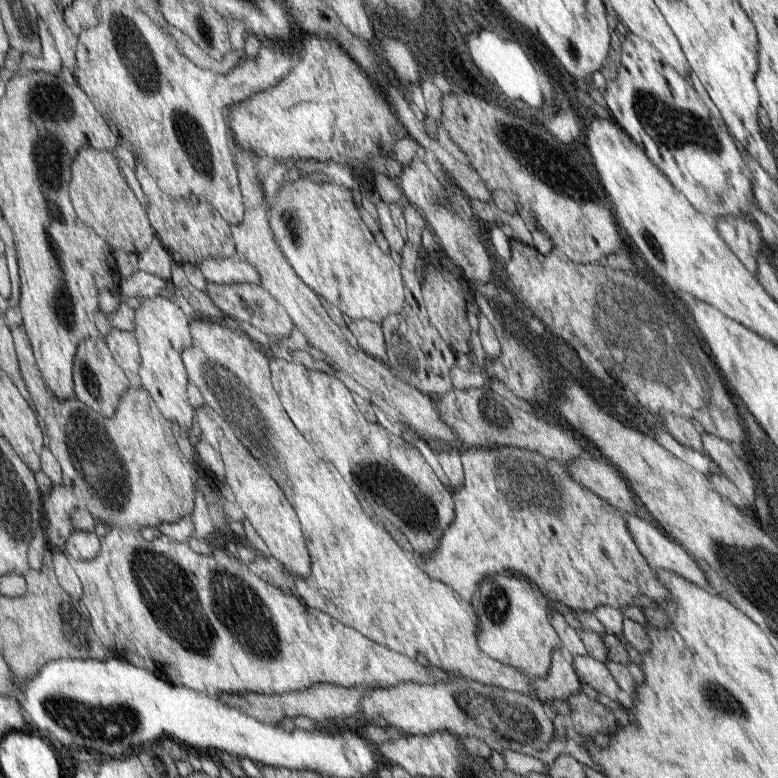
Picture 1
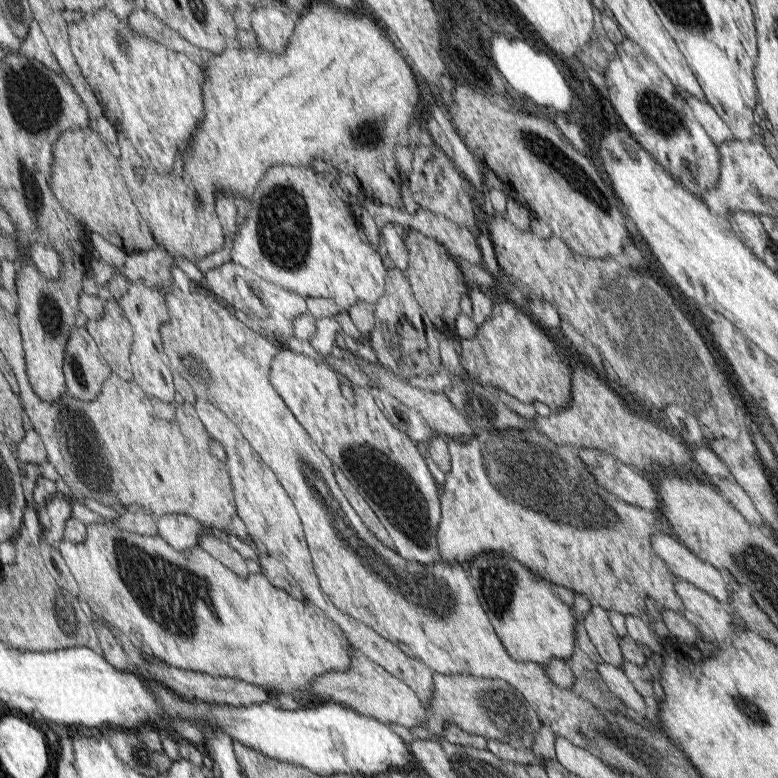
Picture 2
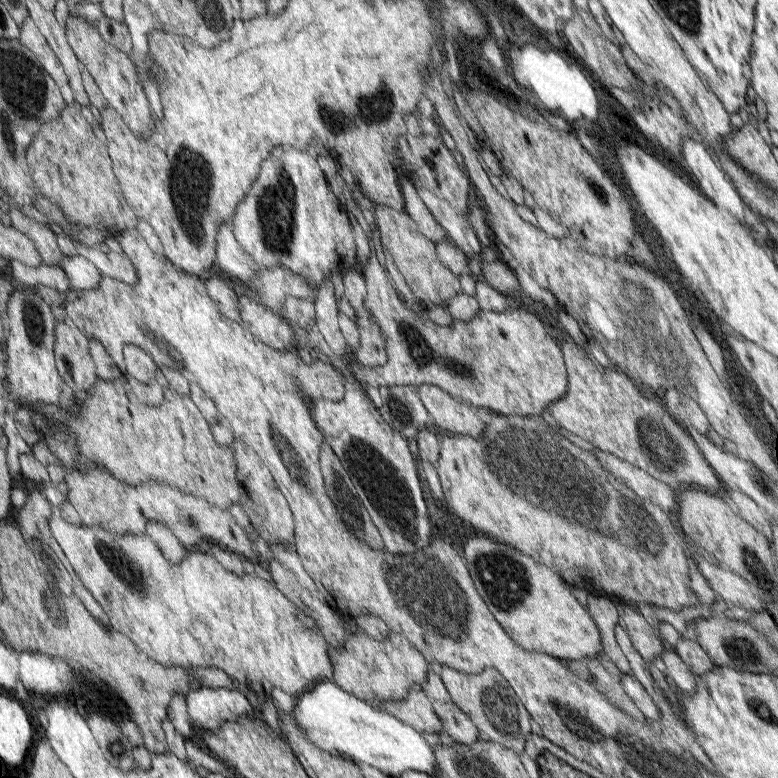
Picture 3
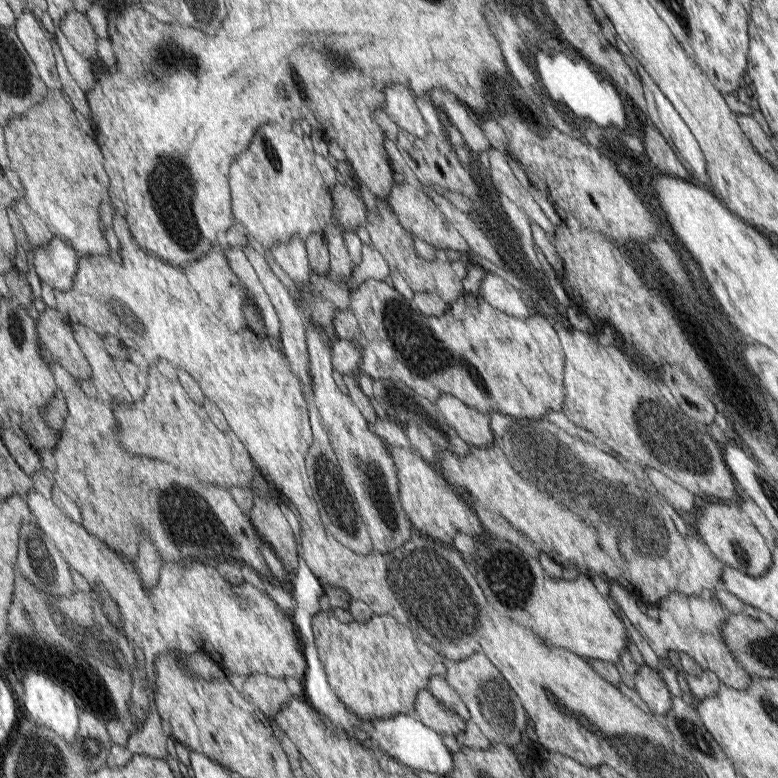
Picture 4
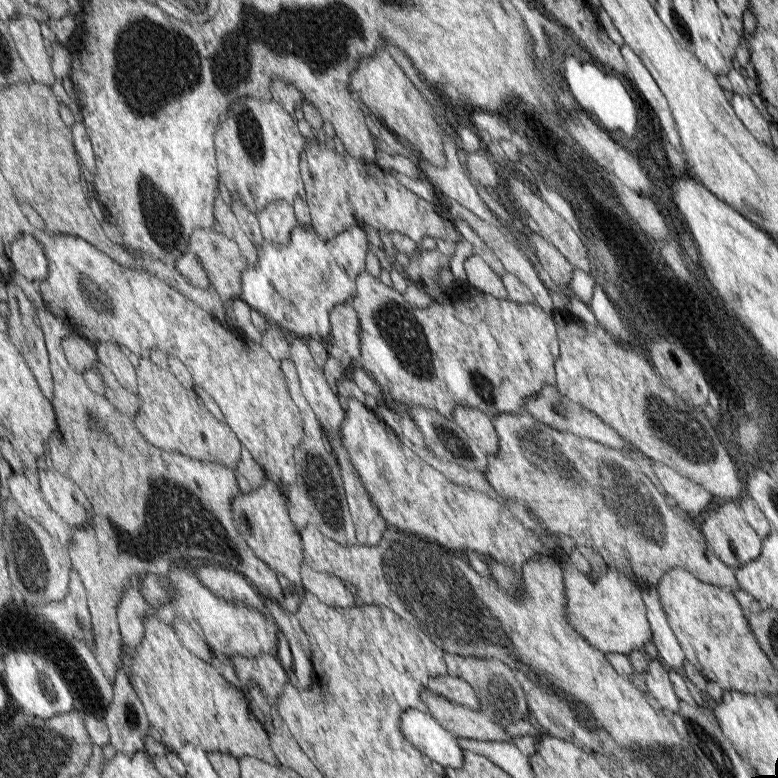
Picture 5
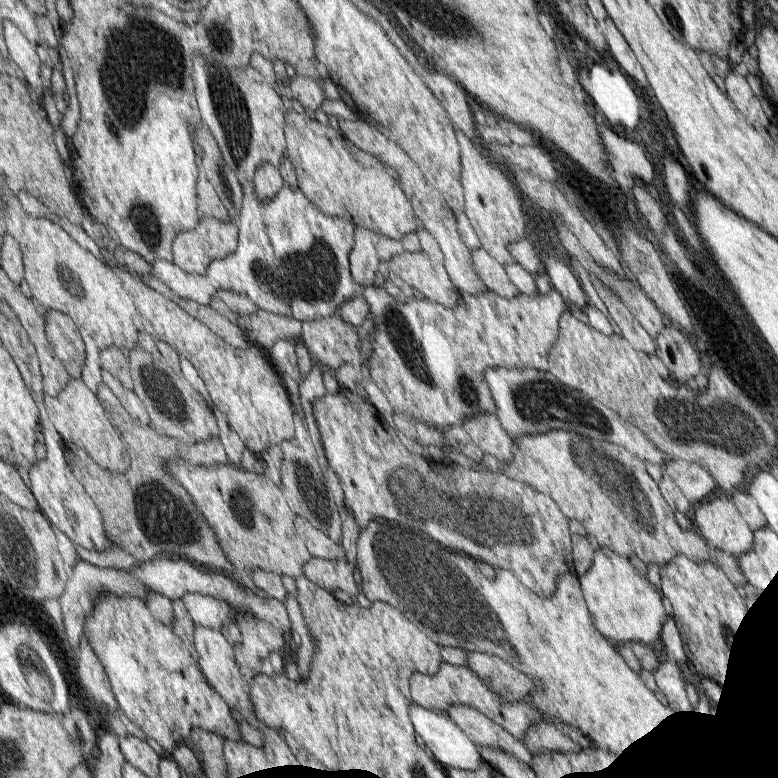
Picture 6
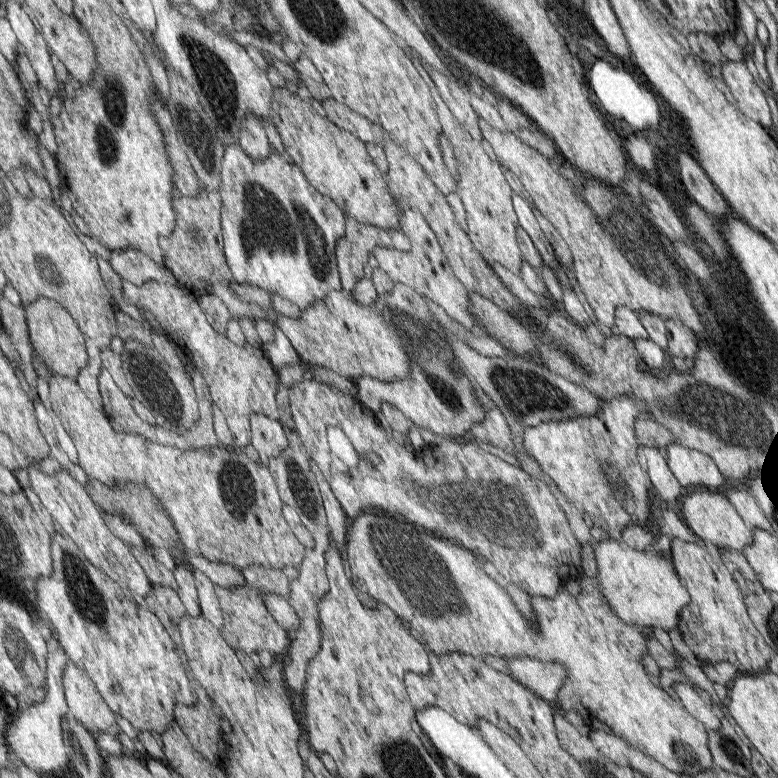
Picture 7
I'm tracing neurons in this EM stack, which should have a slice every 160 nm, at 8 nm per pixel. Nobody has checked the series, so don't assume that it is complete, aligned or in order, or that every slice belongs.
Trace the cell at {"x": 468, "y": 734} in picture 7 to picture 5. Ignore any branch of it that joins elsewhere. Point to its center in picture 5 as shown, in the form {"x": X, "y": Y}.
{"x": 421, "y": 730}

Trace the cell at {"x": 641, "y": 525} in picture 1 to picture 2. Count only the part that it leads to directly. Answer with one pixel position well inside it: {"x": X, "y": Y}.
{"x": 685, "y": 566}

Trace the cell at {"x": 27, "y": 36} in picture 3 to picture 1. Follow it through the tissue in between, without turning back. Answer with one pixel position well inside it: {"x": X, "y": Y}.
{"x": 52, "y": 61}

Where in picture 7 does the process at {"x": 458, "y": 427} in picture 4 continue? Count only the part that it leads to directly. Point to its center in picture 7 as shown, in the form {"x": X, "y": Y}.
{"x": 494, "y": 430}

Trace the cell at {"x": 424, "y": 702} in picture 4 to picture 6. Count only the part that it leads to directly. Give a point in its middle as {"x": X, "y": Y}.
{"x": 475, "y": 725}

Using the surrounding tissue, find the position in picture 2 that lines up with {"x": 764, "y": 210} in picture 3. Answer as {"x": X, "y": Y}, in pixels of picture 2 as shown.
{"x": 764, "y": 210}

